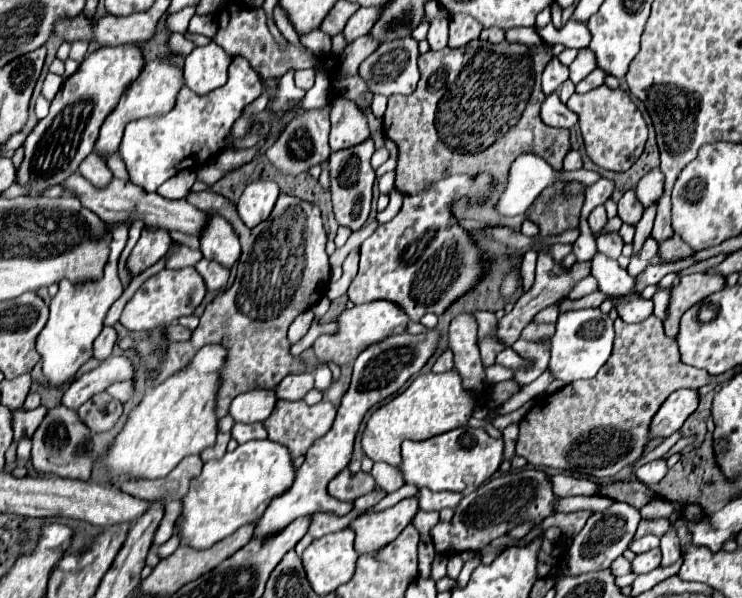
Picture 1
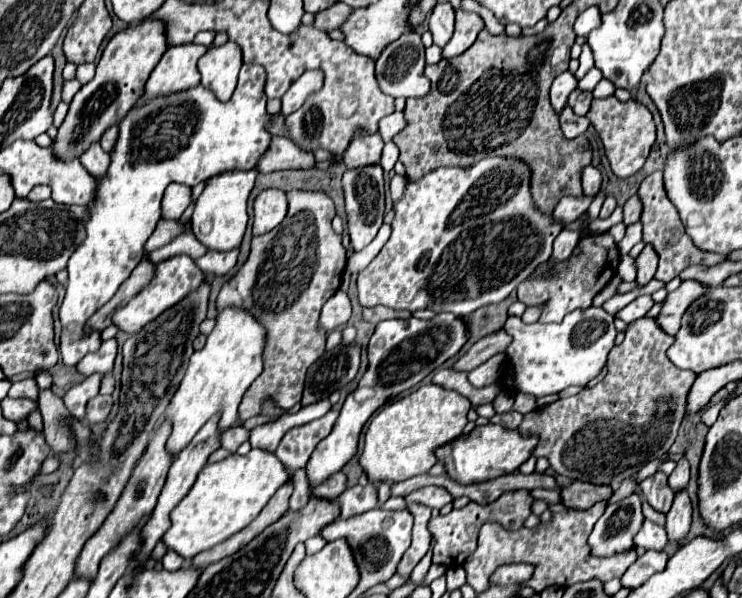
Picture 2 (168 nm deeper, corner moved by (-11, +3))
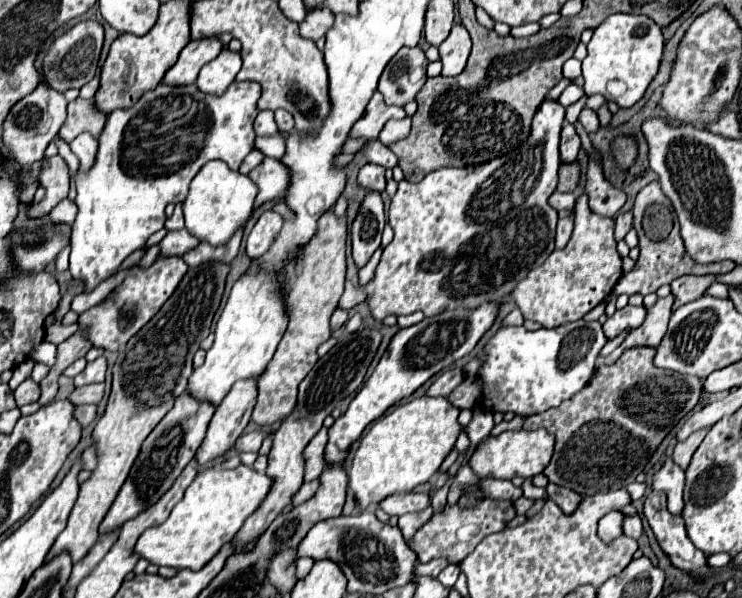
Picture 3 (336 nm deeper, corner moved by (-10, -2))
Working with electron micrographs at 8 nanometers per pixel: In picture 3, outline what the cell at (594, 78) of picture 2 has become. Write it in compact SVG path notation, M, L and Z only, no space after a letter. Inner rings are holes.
M582 96L576 104L572 104L570 108L566 108L565 121L570 124L576 124L576 120L578 120L578 114L582 112L582 108L584 108L584 102L586 102L586 96Z

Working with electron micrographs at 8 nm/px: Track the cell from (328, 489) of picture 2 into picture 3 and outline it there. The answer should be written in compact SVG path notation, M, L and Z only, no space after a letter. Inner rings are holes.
M314 480L314 482L304 482L302 488L292 496L292 506L298 506L298 504L310 500L316 490L318 490L318 480Z

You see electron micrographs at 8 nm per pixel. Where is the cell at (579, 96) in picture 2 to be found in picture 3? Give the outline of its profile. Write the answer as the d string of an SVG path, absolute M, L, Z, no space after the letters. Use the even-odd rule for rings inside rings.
M584 108L584 110L580 112L580 118L578 118L578 120L582 122L582 126L584 126L586 132L596 132L596 130L600 128L600 122L598 122L596 112L590 110L590 108Z

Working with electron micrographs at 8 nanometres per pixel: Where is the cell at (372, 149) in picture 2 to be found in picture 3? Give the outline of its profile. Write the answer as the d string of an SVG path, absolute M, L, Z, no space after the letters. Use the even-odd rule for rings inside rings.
M366 164L360 174L358 174L358 182L360 186L364 186L366 190L384 190L386 186L386 178L384 178L384 168L376 166L376 164Z

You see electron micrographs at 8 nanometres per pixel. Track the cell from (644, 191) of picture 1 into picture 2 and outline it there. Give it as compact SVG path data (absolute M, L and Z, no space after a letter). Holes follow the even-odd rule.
M655 171L651 175L647 175L639 187L639 197L643 201L643 215L641 215L641 223L643 223L643 241L651 243L659 255L659 269L655 273L655 279L659 281L671 281L673 277L677 277L685 267L701 263L701 265L715 265L725 261L725 255L715 255L709 251L699 251L693 243L691 237L687 235L681 219L679 219L679 211L675 211L675 205L671 203L671 199L667 197L667 191L663 187L663 171Z

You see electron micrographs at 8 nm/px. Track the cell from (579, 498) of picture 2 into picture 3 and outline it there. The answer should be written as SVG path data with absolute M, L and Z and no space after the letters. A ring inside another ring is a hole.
M548 484L548 486L546 486L546 494L548 494L548 498L554 500L554 502L562 508L562 512L566 512L566 514L574 512L576 506L578 506L580 500L582 500L576 492L572 492L572 490L568 490L568 488L560 488L560 486L556 486L556 484Z

